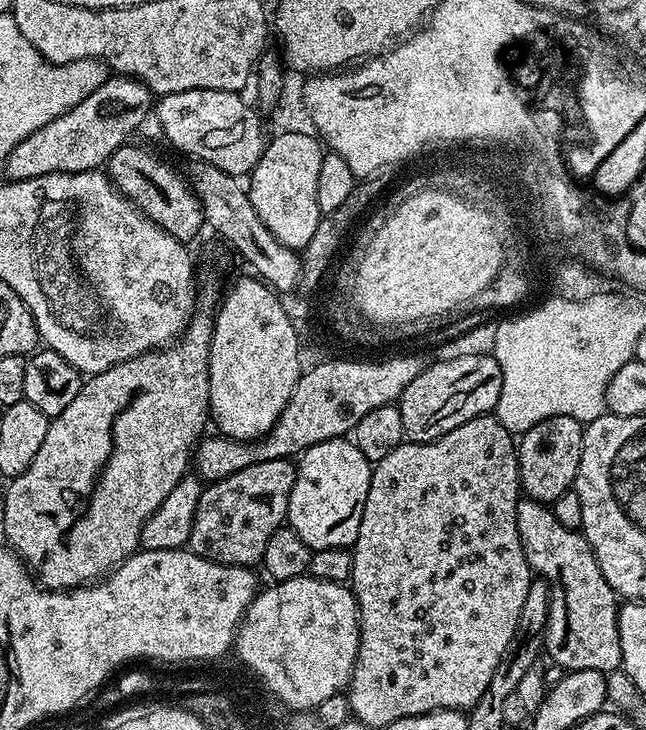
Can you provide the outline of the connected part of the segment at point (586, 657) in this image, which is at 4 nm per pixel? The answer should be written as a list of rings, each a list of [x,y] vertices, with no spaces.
[[[521,498],[516,507],[518,538],[533,573],[548,585],[548,621],[544,627],[545,653],[563,671],[598,670],[605,674],[621,667],[618,638],[618,597],[602,578],[602,570],[583,531],[567,528],[554,518],[551,507]]]

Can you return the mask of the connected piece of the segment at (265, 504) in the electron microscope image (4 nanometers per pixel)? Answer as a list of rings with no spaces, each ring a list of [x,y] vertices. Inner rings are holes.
[[[291,459],[258,462],[230,474],[230,478],[213,480],[201,491],[194,526],[190,526],[187,551],[210,562],[226,566],[252,568],[264,558],[270,534],[287,521],[290,490],[296,477],[296,464]]]

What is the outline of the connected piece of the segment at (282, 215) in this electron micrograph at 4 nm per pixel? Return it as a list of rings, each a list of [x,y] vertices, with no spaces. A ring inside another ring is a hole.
[[[279,131],[274,136],[273,140],[271,137],[265,143],[262,158],[258,158],[258,162],[252,168],[252,184],[247,185],[248,197],[254,210],[258,210],[258,218],[262,220],[266,230],[270,230],[270,234],[274,234],[274,238],[282,242],[282,246],[303,250],[310,242],[310,237],[314,235],[314,230],[318,230],[318,222],[322,218],[318,210],[318,169],[322,167],[325,149],[316,136],[286,134]]]

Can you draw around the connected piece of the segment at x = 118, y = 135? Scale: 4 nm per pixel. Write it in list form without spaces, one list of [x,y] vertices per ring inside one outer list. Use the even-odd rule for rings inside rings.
[[[111,75],[76,107],[48,122],[11,151],[2,168],[7,181],[24,181],[48,173],[82,173],[101,169],[146,118],[153,95],[132,77]]]

